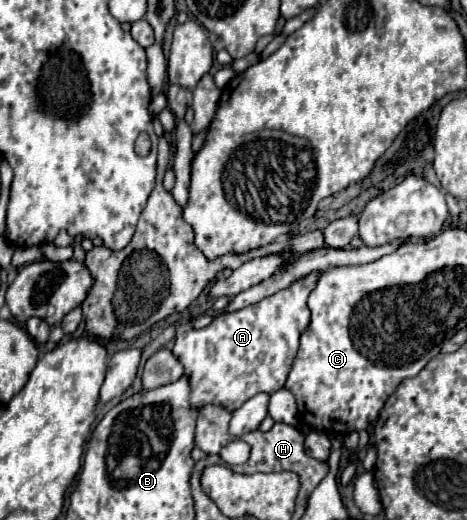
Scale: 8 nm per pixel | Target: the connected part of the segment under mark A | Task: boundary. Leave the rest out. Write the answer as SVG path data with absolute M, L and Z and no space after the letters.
M316 273L308 275L256 305L214 317L214 321L204 329L180 333L172 351L184 365L184 373L190 379L190 403L194 407L216 403L236 411L244 401L260 391L274 393L282 389L298 351L298 339L310 323L306 299L316 287L316 281Z

